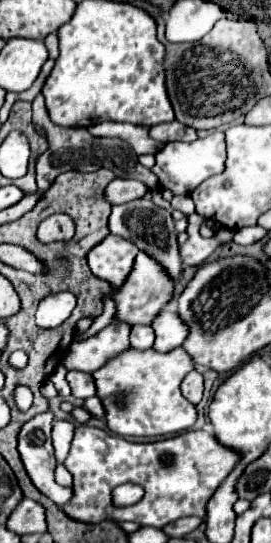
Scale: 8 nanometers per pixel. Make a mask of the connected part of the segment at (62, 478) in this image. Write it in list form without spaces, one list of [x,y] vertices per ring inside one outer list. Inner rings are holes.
[[[57,465],[57,469],[55,469],[55,481],[57,481],[59,485],[63,485],[63,487],[71,487],[71,485],[73,485],[73,477],[71,477],[71,473],[67,471],[65,465]]]

